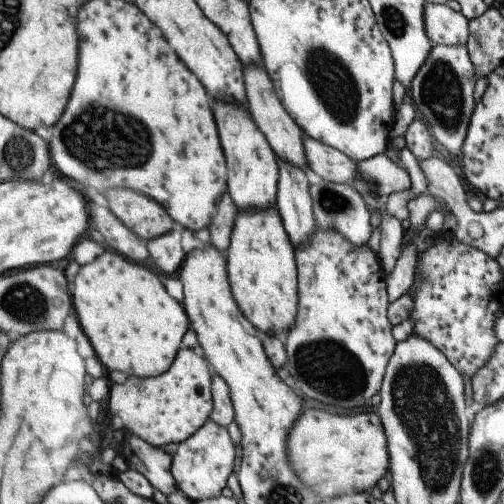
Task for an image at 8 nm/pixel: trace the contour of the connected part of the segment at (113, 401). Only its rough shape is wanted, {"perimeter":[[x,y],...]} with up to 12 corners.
{"perimeter":[[184,347],[166,373],[110,384],[110,412],[159,448],[211,419],[213,370]]}

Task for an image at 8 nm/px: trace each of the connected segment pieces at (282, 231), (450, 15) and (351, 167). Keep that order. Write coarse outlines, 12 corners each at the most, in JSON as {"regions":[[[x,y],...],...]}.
{"regions":[[[278,207],[239,210],[232,291],[261,334],[298,318],[297,250]],[[425,3],[433,45],[466,44],[468,22],[446,3]],[[305,134],[306,164],[323,181],[354,177],[356,162]]]}

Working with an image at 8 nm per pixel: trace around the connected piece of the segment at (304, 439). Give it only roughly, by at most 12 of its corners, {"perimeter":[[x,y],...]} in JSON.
{"perimeter":[[308,405],[291,466],[319,496],[369,491],[388,469],[374,411]]}

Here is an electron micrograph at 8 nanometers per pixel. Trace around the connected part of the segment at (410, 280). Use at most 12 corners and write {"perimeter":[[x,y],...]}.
{"perimeter":[[416,248],[400,253],[384,283],[389,303],[414,284]]}

